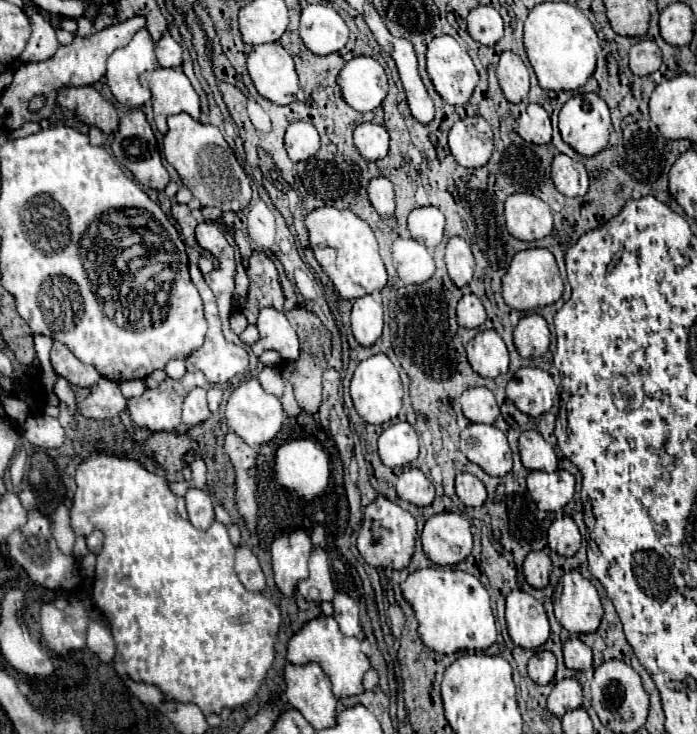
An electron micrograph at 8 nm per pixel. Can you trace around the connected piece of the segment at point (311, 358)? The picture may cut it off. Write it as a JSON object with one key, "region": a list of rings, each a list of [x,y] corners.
{"region":[[[295,306],[293,310],[285,312],[285,316],[291,322],[291,326],[297,330],[297,336],[301,342],[301,356],[295,362],[287,362],[281,368],[281,374],[283,374],[283,378],[287,378],[293,384],[295,400],[299,402],[299,406],[309,414],[315,414],[321,406],[321,388],[323,388],[321,376],[327,366],[327,358],[331,356],[331,332],[321,324],[321,320],[311,310],[307,310],[303,306]]]}

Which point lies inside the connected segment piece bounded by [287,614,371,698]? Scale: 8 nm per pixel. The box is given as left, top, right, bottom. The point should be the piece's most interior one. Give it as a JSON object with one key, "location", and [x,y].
{"location":[320,641]}

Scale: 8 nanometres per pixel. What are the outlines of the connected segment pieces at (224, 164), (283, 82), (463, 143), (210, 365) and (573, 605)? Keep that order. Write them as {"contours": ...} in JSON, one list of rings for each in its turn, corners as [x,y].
{"contours":[[[[189,114],[171,116],[167,118],[167,124],[169,132],[163,138],[163,154],[201,206],[217,206],[223,212],[243,210],[251,200],[251,182],[225,142],[221,130],[211,124],[205,126],[193,120]]],[[[281,42],[253,46],[247,58],[247,70],[263,98],[275,104],[289,104],[295,100],[299,90],[295,62]]],[[[481,116],[459,120],[449,132],[449,148],[461,166],[485,166],[493,152],[491,124]]],[[[189,262],[189,272],[191,272],[193,284],[197,286],[197,290],[199,290],[199,294],[201,294],[201,298],[203,298],[205,318],[207,318],[207,324],[209,324],[209,332],[207,332],[207,336],[205,336],[203,346],[201,346],[199,350],[195,350],[195,352],[187,358],[187,370],[201,370],[211,384],[227,384],[229,378],[233,378],[235,374],[245,372],[245,368],[247,368],[247,364],[249,364],[247,352],[245,352],[245,348],[235,346],[235,344],[229,344],[229,342],[223,338],[223,334],[221,334],[221,320],[219,320],[217,304],[215,304],[215,296],[211,294],[209,286],[205,284],[203,274],[201,274],[197,262]]],[[[577,570],[567,572],[555,592],[555,616],[563,628],[575,634],[595,632],[599,628],[603,606],[597,588]]]]}

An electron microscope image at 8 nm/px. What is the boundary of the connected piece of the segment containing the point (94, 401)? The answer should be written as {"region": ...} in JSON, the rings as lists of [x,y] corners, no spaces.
{"region":[[[101,378],[95,392],[91,392],[83,402],[79,412],[87,418],[105,420],[121,414],[127,408],[127,398],[121,394],[119,386],[107,378]]]}

